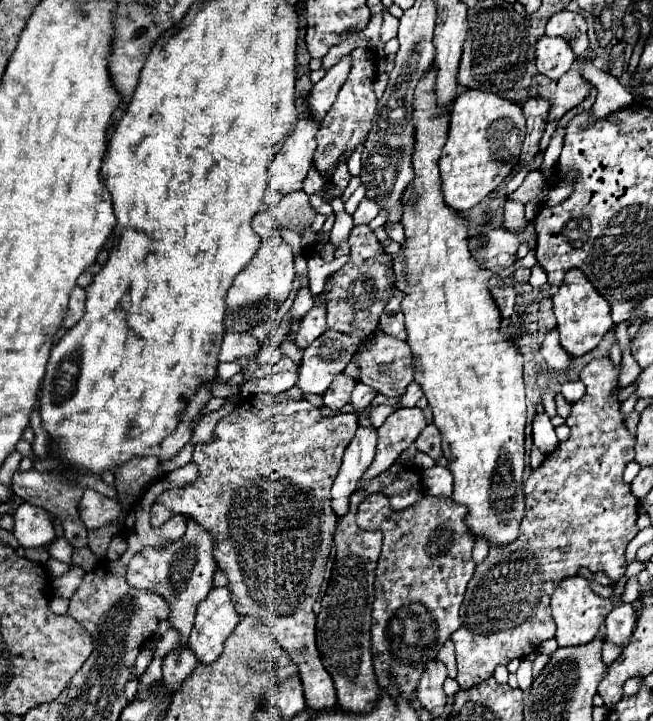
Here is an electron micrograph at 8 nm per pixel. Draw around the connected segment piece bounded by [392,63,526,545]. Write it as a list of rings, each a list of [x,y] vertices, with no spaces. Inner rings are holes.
[[[434,63],[430,65],[430,69],[426,71],[426,77],[422,77],[422,81],[418,83],[418,93],[414,93],[414,137],[416,137],[416,145],[414,145],[414,153],[412,153],[412,167],[414,167],[414,181],[410,181],[410,185],[406,187],[404,195],[402,195],[402,227],[404,227],[404,235],[406,241],[400,245],[402,253],[392,257],[392,269],[394,269],[394,279],[396,279],[396,287],[404,293],[402,299],[402,311],[406,317],[406,331],[408,331],[408,345],[412,347],[412,359],[414,359],[414,379],[416,383],[422,387],[430,409],[434,411],[434,425],[440,429],[442,433],[442,449],[444,449],[444,457],[448,459],[448,469],[454,475],[454,493],[452,499],[460,505],[466,505],[470,509],[468,517],[466,517],[466,525],[472,529],[472,533],[484,535],[488,539],[488,543],[496,543],[496,545],[506,545],[510,541],[514,541],[514,537],[518,537],[520,533],[520,521],[524,515],[524,485],[522,485],[522,473],[524,473],[524,425],[526,425],[526,401],[524,401],[524,377],[522,377],[522,353],[518,351],[518,345],[514,345],[514,341],[510,341],[510,337],[506,337],[504,333],[500,333],[500,325],[502,325],[502,315],[500,309],[494,301],[494,297],[490,295],[490,287],[488,287],[488,279],[492,275],[502,275],[508,277],[510,271],[490,271],[484,265],[478,265],[478,261],[474,261],[470,249],[468,249],[468,221],[458,217],[458,211],[450,209],[444,199],[442,199],[442,187],[440,187],[440,169],[438,169],[438,159],[442,153],[442,147],[446,143],[448,137],[448,125],[450,125],[450,107],[446,109],[438,109],[438,105],[434,105]]]

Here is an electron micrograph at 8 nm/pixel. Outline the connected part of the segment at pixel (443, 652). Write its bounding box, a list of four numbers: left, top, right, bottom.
[438,641,456,677]

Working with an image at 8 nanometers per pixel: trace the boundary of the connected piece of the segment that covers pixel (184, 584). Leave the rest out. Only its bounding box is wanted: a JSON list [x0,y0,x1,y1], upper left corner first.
[126,521,216,651]

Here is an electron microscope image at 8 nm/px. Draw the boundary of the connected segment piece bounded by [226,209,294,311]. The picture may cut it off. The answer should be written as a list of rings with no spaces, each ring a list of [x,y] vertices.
[[[270,209],[258,211],[252,219],[252,229],[260,235],[260,249],[254,255],[254,259],[236,275],[232,289],[228,289],[226,305],[230,311],[236,311],[240,307],[252,307],[260,303],[266,295],[272,295],[276,301],[284,301],[292,289],[294,281],[294,253],[290,245],[282,239],[282,231],[278,221],[274,219]]]

